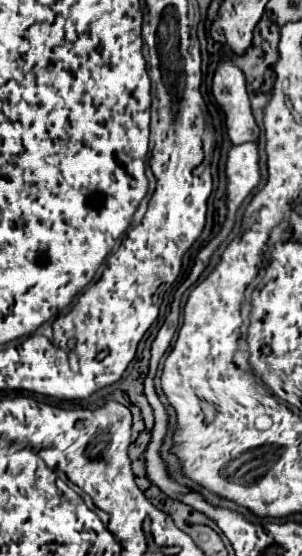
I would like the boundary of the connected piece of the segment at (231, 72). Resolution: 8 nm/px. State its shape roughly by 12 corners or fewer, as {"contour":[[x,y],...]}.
{"contour":[[219,63],[211,93],[231,145],[257,141],[245,75]]}

